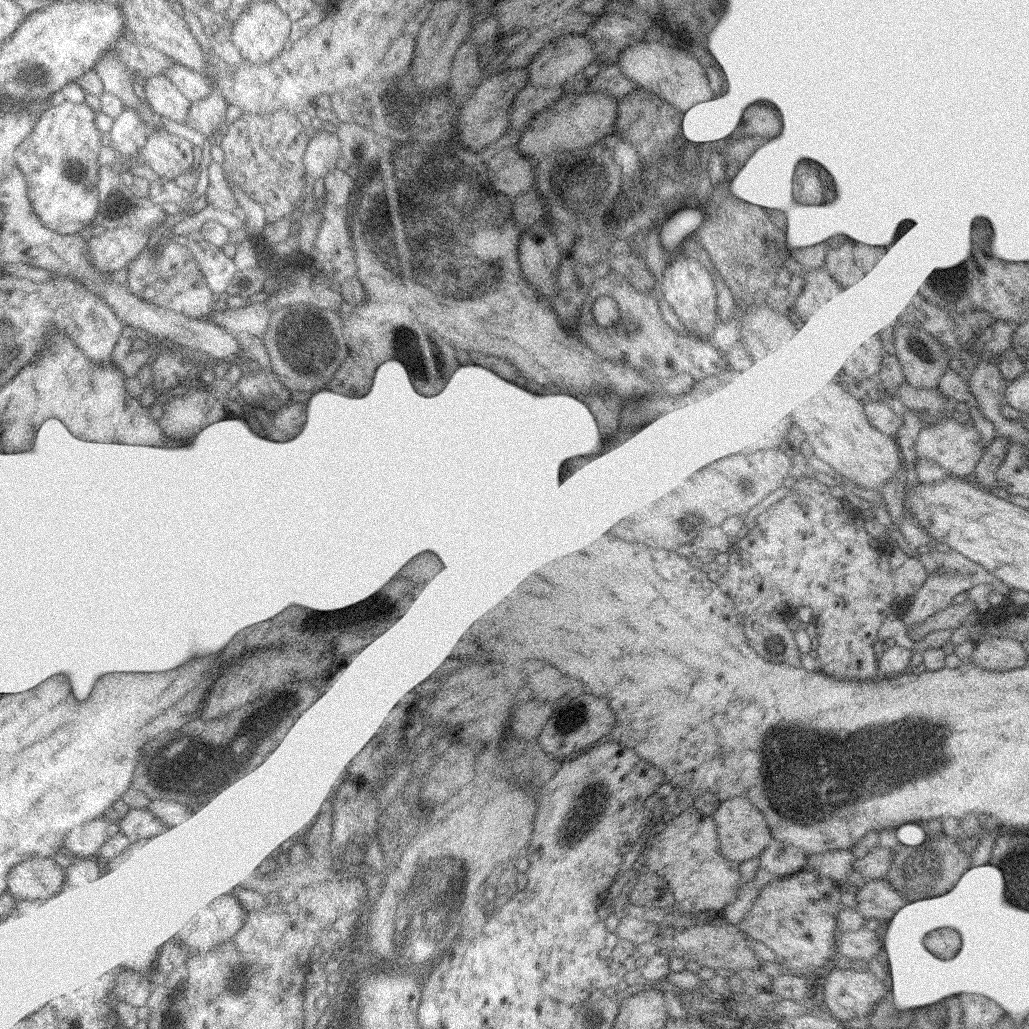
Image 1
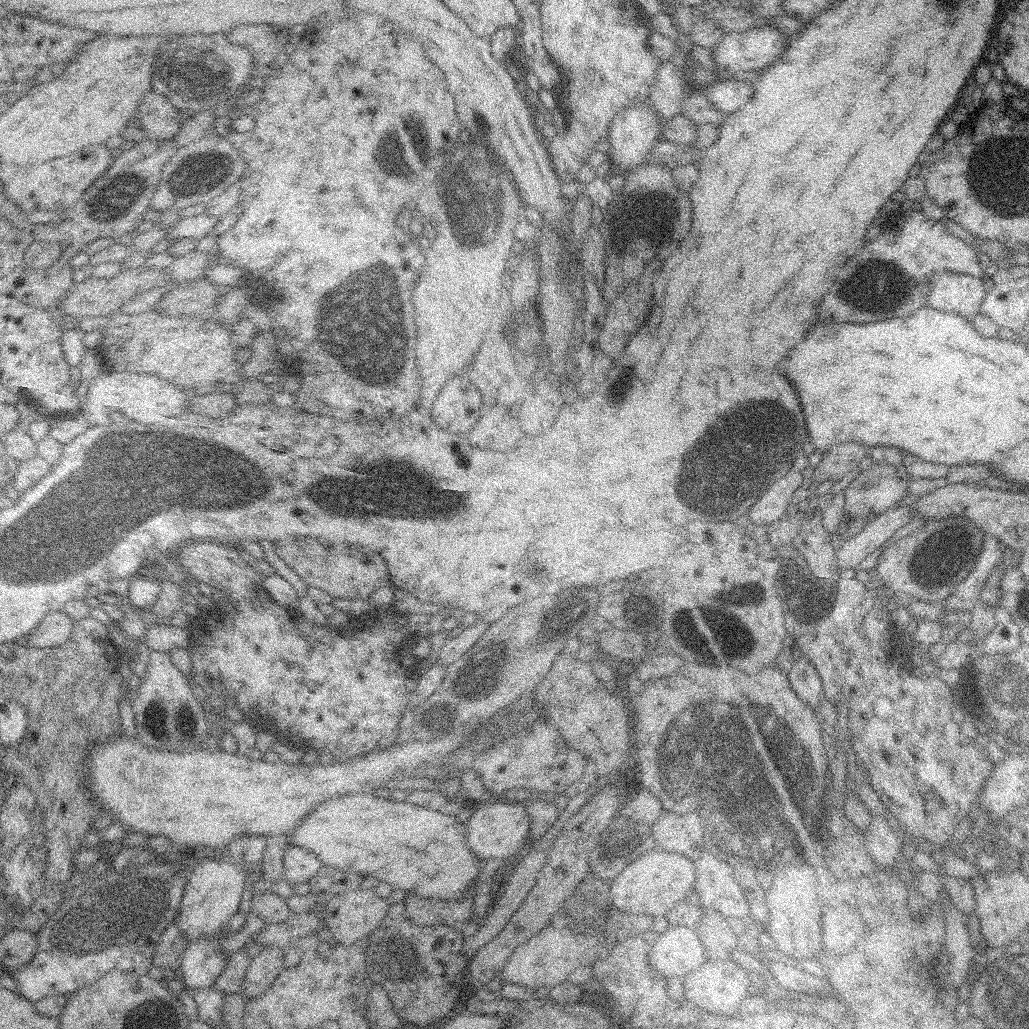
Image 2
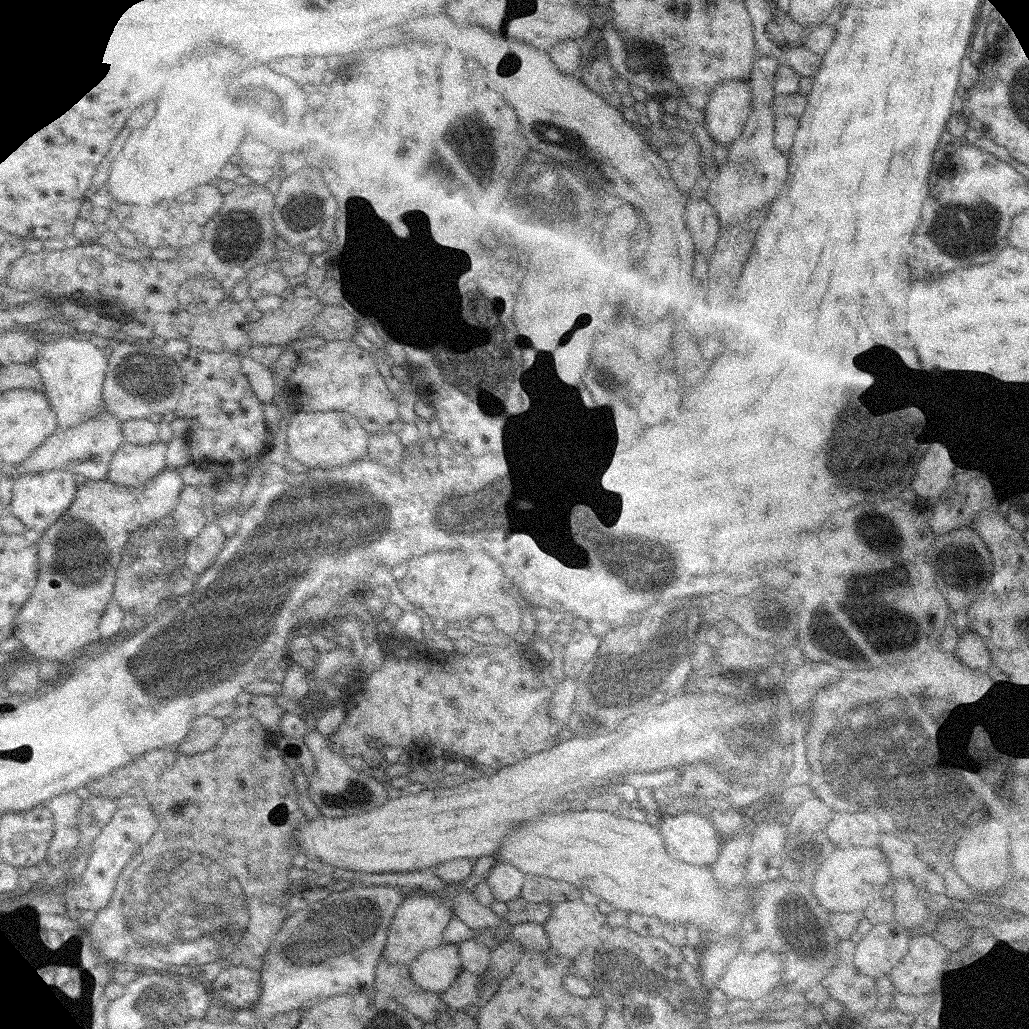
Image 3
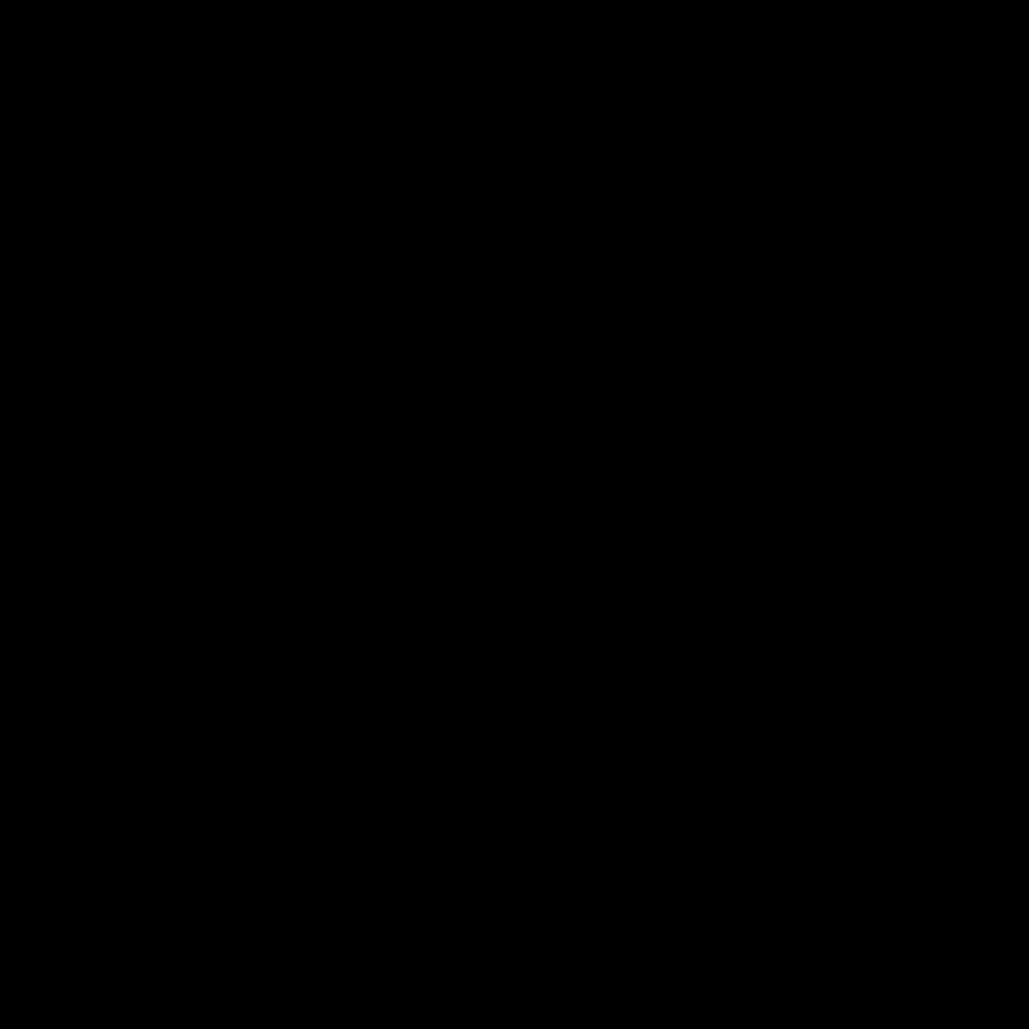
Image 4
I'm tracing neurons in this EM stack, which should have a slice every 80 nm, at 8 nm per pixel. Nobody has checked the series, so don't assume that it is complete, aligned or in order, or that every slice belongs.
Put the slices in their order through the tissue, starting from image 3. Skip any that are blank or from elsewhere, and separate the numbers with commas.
3, 2, 1

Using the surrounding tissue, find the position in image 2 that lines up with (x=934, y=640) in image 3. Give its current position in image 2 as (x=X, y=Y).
(x=773, y=654)

